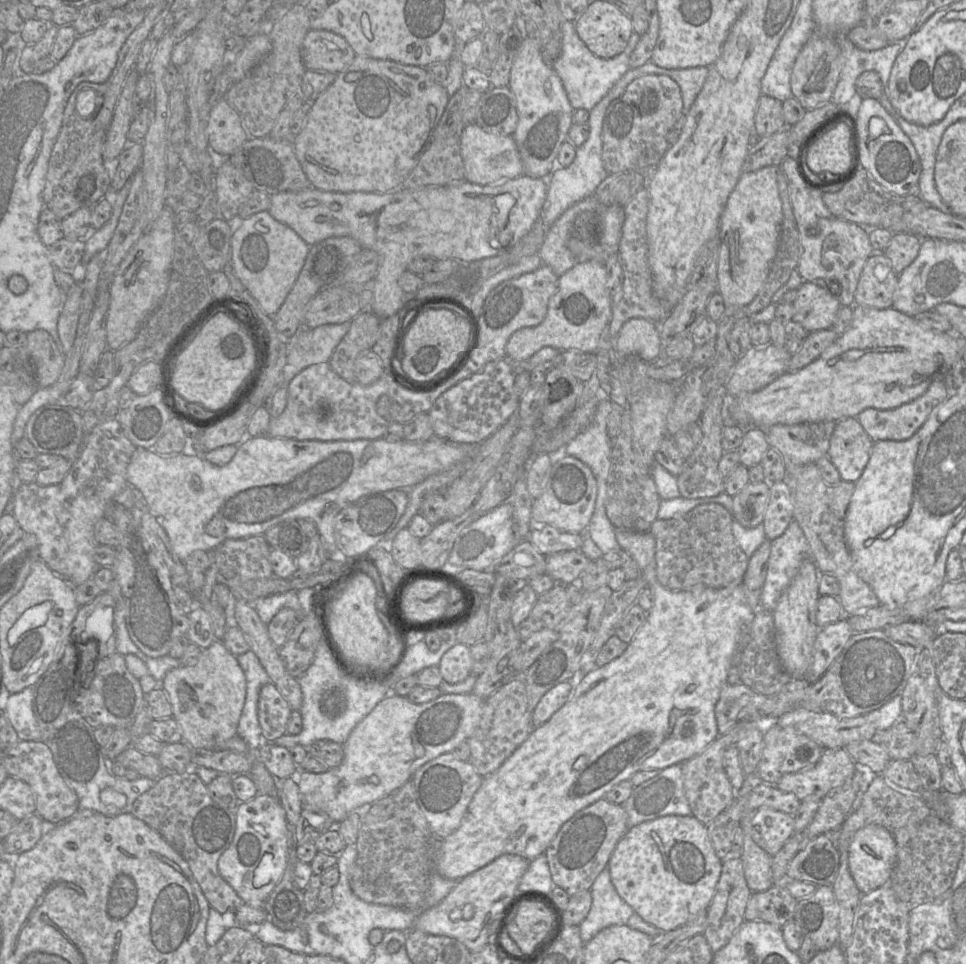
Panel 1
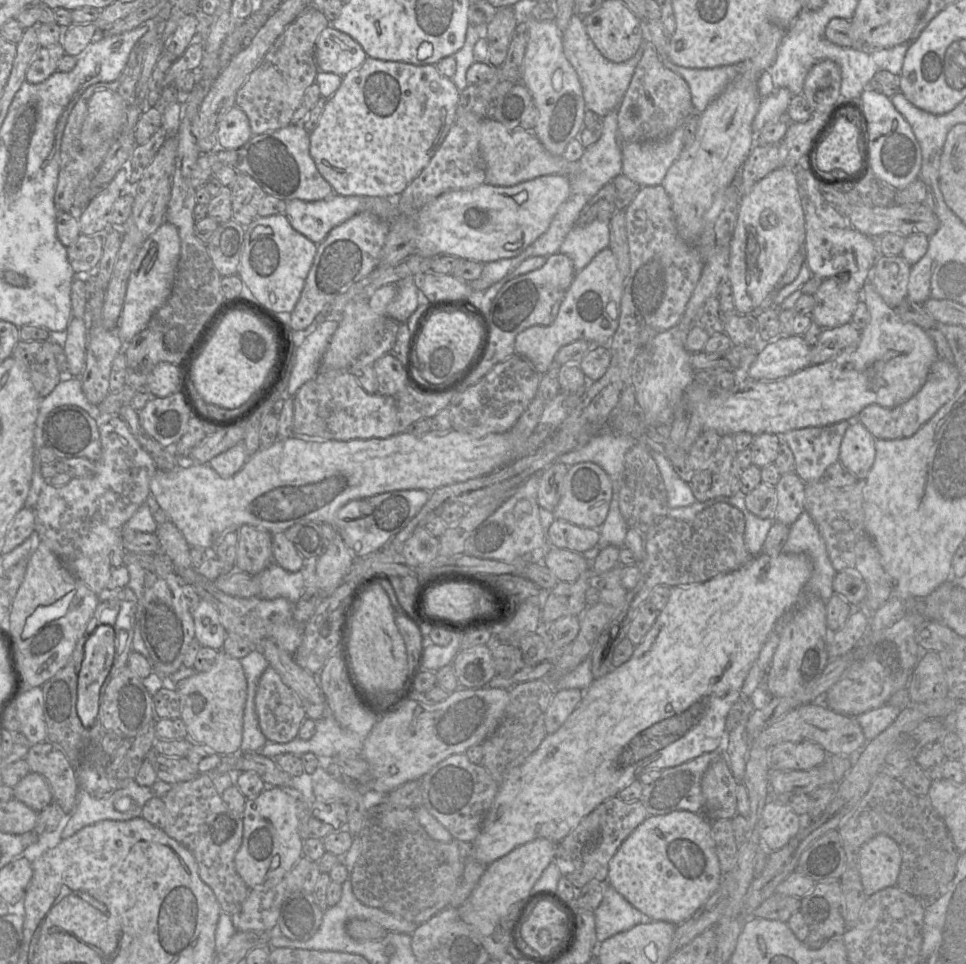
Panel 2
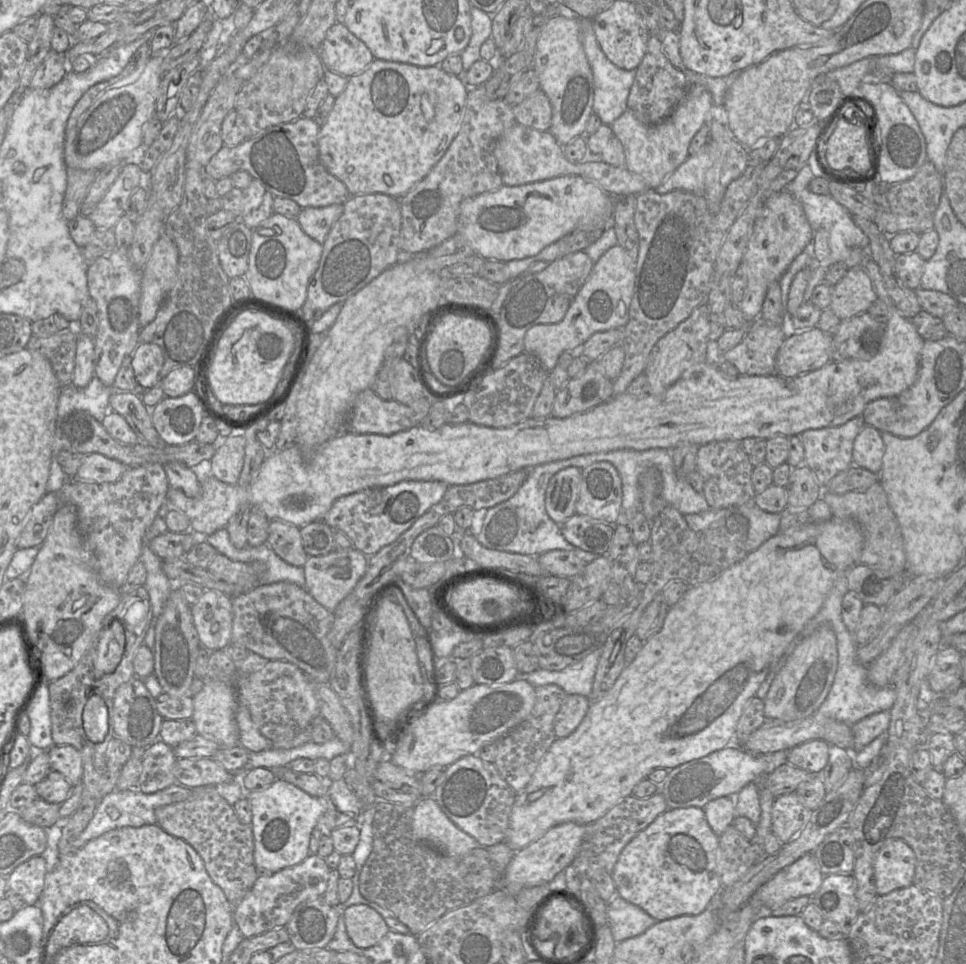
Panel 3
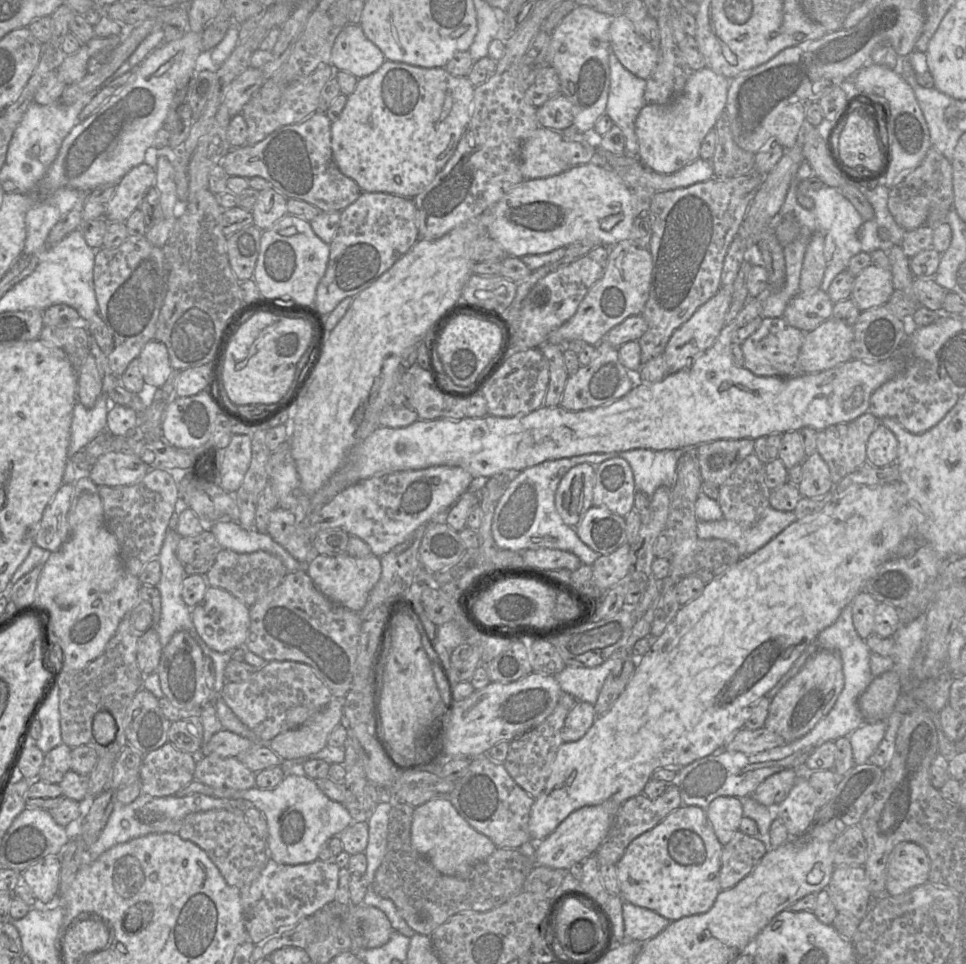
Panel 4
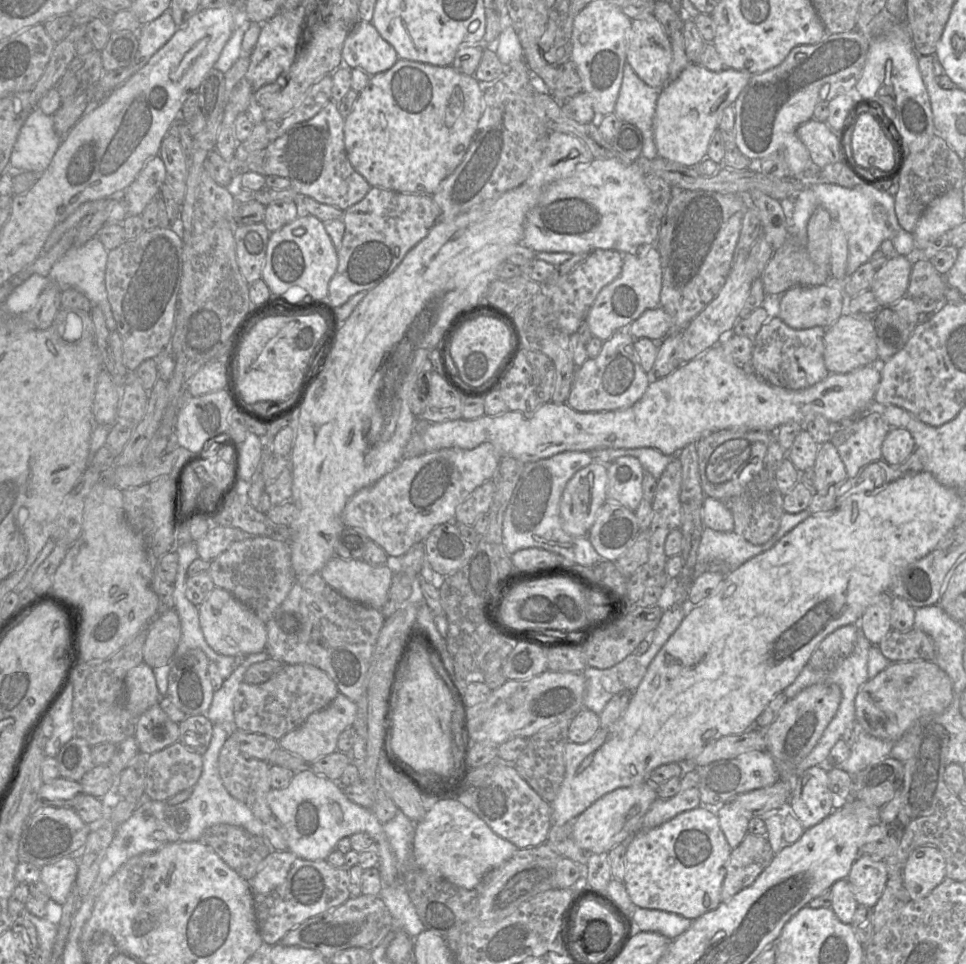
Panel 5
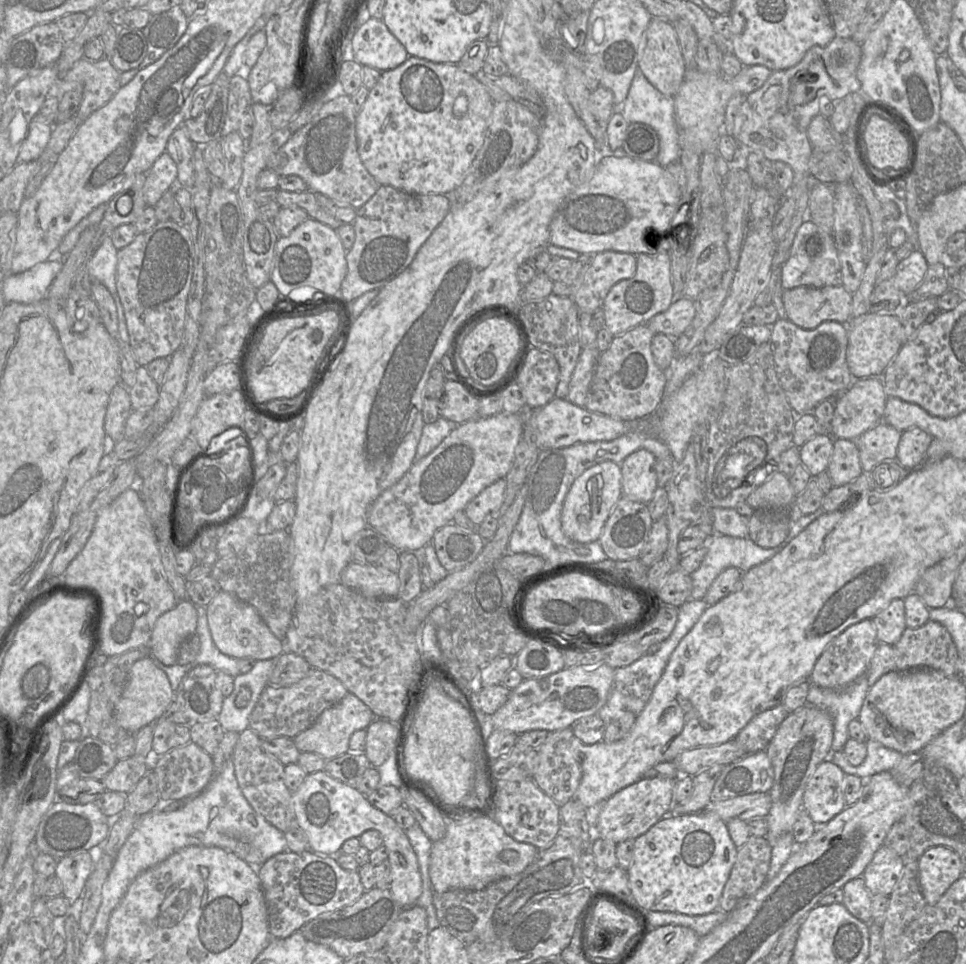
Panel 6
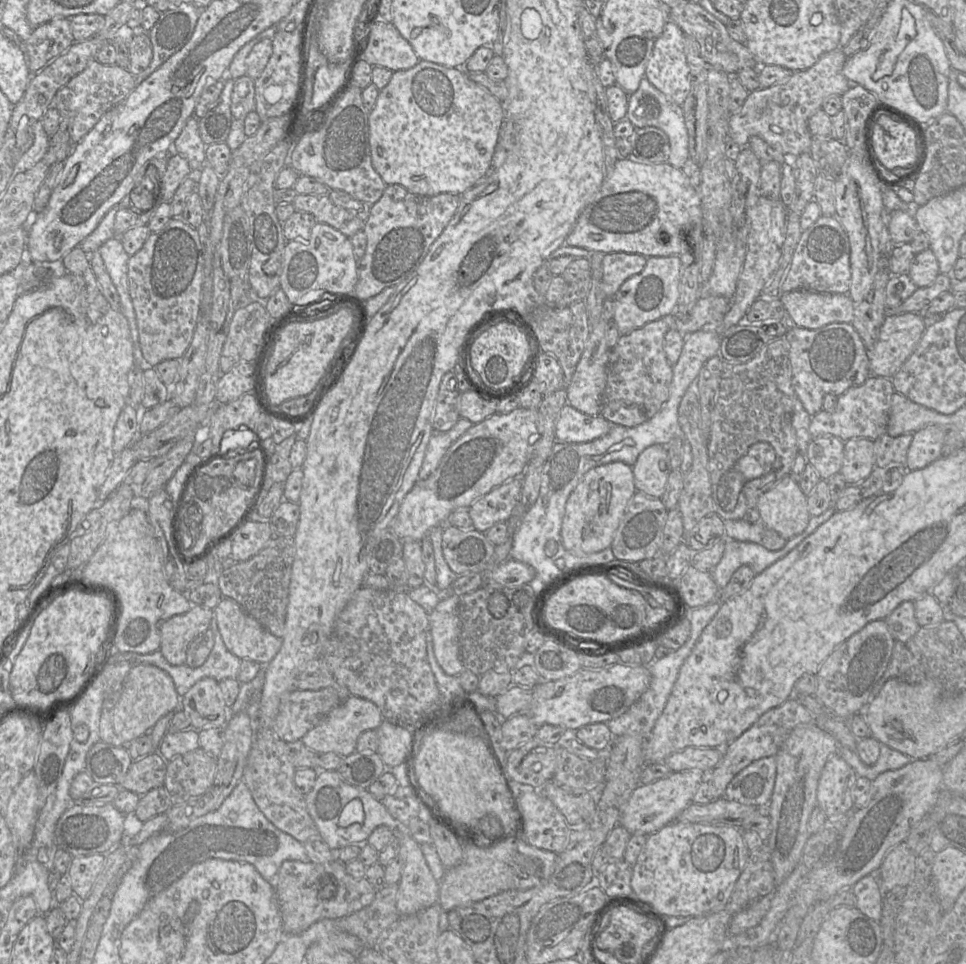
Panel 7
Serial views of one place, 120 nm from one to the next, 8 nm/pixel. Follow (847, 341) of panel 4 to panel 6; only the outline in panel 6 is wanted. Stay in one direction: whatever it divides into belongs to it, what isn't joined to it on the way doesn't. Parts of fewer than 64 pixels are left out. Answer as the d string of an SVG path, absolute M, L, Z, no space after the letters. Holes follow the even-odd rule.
M868 312L856 318L850 318L845 324L848 329L846 359L852 375L856 379L881 377L906 342L904 328L898 317Z

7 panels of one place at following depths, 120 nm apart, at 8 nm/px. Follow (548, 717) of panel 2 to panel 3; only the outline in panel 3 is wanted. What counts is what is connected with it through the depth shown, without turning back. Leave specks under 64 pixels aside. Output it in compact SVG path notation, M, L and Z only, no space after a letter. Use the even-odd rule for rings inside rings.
M567 694L554 718L554 732L557 738L570 735L581 723L590 706L588 697Z

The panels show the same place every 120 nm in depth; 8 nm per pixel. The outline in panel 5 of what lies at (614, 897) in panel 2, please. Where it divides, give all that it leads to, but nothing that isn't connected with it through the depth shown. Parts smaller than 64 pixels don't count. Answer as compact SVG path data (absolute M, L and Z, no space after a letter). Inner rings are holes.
M634 906L632 916L628 923L631 934L635 932L656 932L672 940L686 931L692 924L692 920L657 909L646 909Z

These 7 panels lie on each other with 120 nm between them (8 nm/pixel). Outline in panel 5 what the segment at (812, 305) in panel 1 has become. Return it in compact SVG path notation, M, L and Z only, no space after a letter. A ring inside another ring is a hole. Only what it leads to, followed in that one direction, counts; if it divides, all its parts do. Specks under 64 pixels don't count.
M897 255L876 270L869 289L882 306L893 304L907 295L911 269L907 257Z

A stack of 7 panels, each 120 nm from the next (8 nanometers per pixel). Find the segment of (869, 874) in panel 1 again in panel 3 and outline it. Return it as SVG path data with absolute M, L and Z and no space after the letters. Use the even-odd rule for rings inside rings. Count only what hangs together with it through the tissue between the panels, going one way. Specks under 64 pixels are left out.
M888 839L874 860L874 881L877 895L913 885L916 857L901 839Z

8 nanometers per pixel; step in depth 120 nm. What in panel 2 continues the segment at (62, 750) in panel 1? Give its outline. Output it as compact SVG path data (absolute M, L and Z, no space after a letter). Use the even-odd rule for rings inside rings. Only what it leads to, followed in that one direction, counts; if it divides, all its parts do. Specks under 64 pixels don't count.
M84 741L83 747L79 747L77 751L76 765L69 760L76 775L78 792L74 810L66 815L62 839L69 838L83 827L102 820L126 821L142 817L144 804L155 796L164 795L172 787L172 784L159 779L151 787L146 787L140 786L134 779L118 779L116 776L110 776L106 773L106 762L102 754L106 753L100 742Z

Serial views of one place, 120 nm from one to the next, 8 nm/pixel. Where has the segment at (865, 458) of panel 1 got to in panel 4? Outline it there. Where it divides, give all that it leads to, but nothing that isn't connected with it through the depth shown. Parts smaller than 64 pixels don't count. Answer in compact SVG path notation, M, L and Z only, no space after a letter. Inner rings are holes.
M878 425L869 437L866 447L867 461L877 467L885 467L896 462L898 440L894 433L883 425Z

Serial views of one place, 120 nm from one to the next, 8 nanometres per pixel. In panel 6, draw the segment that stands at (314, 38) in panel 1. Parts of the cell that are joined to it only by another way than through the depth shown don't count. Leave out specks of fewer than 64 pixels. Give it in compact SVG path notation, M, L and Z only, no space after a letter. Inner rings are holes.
M370 17L352 38L352 57L362 66L384 72L403 64L409 54L382 19Z

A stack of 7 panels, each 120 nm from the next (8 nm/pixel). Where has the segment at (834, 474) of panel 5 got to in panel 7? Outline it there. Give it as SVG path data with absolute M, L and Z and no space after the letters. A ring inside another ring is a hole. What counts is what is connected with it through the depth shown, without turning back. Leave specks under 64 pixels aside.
M858 438L844 442L844 457L839 473L848 485L859 484L875 467L874 440Z

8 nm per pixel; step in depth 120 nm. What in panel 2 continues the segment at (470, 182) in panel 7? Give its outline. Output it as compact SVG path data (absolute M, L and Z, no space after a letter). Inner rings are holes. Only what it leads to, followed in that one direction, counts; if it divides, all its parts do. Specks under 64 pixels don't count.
M367 57L363 64L344 75L336 92L326 100L317 128L309 134L310 155L323 178L337 195L370 196L387 199L398 197L405 188L422 172L436 153L456 120L456 109L460 91L452 79L442 75L436 65L416 66L399 61L383 61Z

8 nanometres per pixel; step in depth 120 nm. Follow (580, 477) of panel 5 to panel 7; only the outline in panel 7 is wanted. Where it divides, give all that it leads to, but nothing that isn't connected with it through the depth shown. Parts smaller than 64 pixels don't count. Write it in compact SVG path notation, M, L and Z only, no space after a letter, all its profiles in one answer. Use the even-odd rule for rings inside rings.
M611 462L590 469L570 494L562 523L562 542L574 555L586 555L609 548L626 508L636 493L632 467Z

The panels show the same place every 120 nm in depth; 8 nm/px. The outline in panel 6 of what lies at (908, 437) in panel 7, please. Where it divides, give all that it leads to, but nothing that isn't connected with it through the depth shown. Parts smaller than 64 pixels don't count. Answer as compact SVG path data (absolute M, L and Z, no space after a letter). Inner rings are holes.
M881 421L856 438L863 471L871 471L885 459L895 459L901 435L902 431Z

